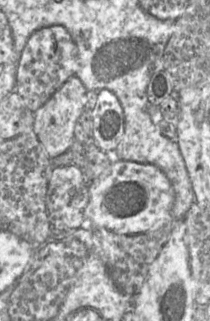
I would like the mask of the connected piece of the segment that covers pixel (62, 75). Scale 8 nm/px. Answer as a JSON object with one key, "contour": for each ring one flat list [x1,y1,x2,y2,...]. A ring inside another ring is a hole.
{"contour":[[52,25,35,31,19,56,16,92,35,113,77,71,78,48,69,31,62,25]]}

